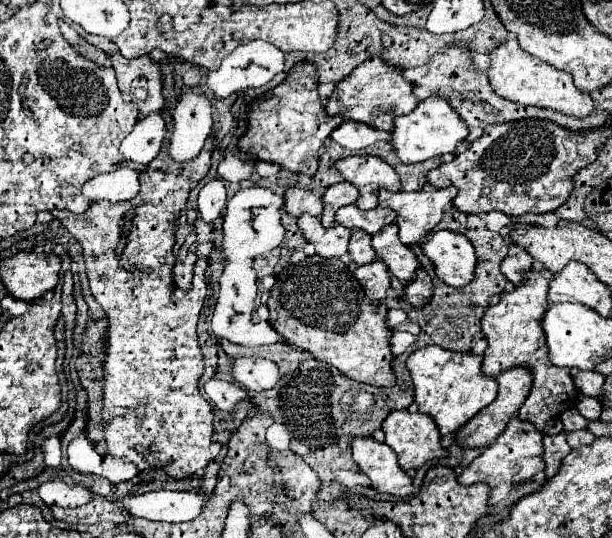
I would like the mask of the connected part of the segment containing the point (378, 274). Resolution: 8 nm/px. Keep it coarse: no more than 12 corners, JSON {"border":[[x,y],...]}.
{"border":[[383,261],[361,265],[355,277],[373,301],[385,299],[391,275]]}

